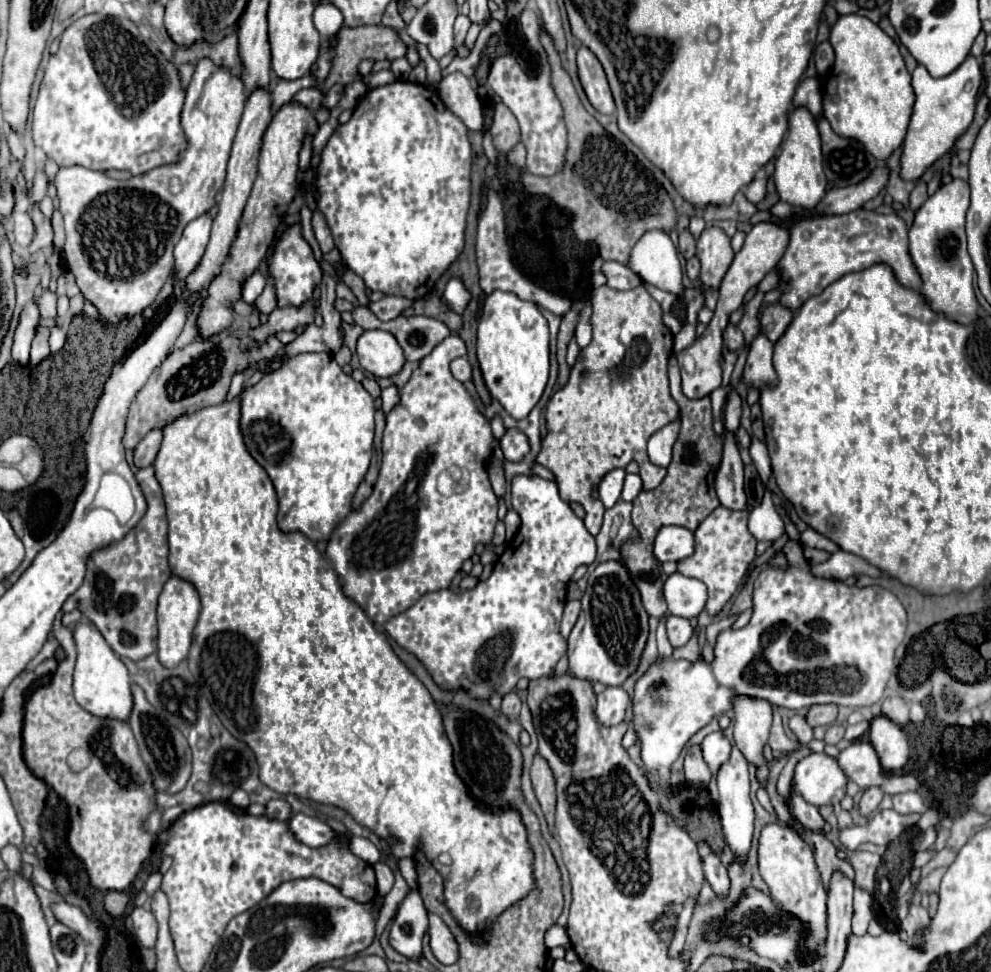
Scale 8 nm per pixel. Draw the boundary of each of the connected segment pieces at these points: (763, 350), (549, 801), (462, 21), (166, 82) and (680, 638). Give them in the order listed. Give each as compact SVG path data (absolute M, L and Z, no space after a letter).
M763 332L757 334L749 346L747 364L743 370L743 380L749 386L761 388L765 384L777 382L777 376L771 364L771 356L773 356L773 342Z
M537 754L531 766L531 782L533 782L533 790L537 794L537 800L541 804L541 810L545 814L549 832L555 834L555 780L553 780L553 772L549 768L549 764Z
M459 14L457 20L455 20L455 44L457 44L457 46L463 44L469 26L471 26L471 20L469 20L465 14Z
M87 14L87 16L81 16L79 20L75 20L71 26L67 26L67 30L61 34L59 52L49 58L49 64L45 68L45 76L41 82L41 90L37 96L37 104L33 108L33 140L35 140L35 146L39 146L43 152L47 152L47 156L53 158L61 168L79 164L79 166L89 168L89 170L117 168L117 170L127 170L133 176L137 176L137 174L143 174L143 172L153 170L157 166L173 164L179 158L179 154L187 148L187 138L185 138L185 132L181 128L183 102L185 102L185 88L181 86L179 68L173 62L167 62L163 54L155 56L147 50L145 40L139 34L139 28L135 22L131 22L129 18L111 18L111 16L103 16L103 14Z
M669 616L669 620L667 620L667 634L669 634L671 646L679 648L679 646L687 644L687 640L693 634L693 628L691 628L689 620L679 618L679 616Z

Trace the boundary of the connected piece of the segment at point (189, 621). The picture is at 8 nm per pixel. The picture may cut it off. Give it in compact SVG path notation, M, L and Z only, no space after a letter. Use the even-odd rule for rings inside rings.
M173 576L161 596L159 596L159 608L157 608L157 616L159 616L159 636L157 636L157 658L165 668L175 668L181 660L187 658L189 646L191 646L191 636L193 636L193 628L199 616L199 594L193 588L193 584Z

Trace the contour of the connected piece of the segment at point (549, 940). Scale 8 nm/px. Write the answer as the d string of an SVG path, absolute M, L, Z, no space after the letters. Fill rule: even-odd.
M553 924L553 926L547 930L547 934L545 934L545 944L547 944L549 950L551 950L551 948L557 948L557 946L561 946L561 948L571 948L571 940L569 940L565 928L559 926L559 924Z

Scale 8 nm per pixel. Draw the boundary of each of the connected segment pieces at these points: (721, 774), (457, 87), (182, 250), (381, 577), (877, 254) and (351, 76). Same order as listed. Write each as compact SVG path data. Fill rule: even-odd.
M733 748L727 764L723 764L723 768L719 768L717 786L719 786L719 806L717 806L717 810L719 810L721 824L723 824L725 842L731 846L735 856L745 858L747 850L751 848L755 812L753 812L751 798L749 798L749 762L739 752L739 748Z
M453 72L445 76L437 84L437 94L443 104L457 116L469 130L483 130L483 114L481 102L475 94L469 78L461 72Z
M205 212L203 216L199 216L197 220L189 222L179 244L175 246L175 278L181 280L181 284L185 282L185 276L195 270L195 266L199 264L205 246L209 242L209 230L211 230L211 216L209 212Z
M451 334L421 360L409 382L399 390L399 404L387 414L387 426L383 432L383 462L373 494L357 512L351 512L337 526L327 546L327 556L343 582L345 594L353 598L377 626L383 626L399 612L411 608L411 604L415 604L423 594L449 588L463 562L473 556L475 546L489 544L493 540L499 502L489 484L485 462L497 446L511 462L521 462L531 450L529 438L519 428L505 430L501 440L493 436L489 420L477 410L465 386L455 380L449 370L449 364L459 356L465 356L465 342L457 334ZM449 466L469 470L469 488L463 494L439 494L437 476Z
M855 210L839 216L819 216L799 222L789 222L789 248L779 262L781 270L781 304L797 310L807 298L821 294L829 284L849 272L865 270L873 264L889 264L897 280L911 290L921 288L921 276L909 254L907 224L897 214L877 214L871 210Z
M343 26L339 30L339 46L337 46L337 56L333 62L333 68L327 76L327 80L323 82L321 90L327 92L333 84L351 84L359 76L363 80L363 76L358 74L358 65L363 58L371 58L371 60L397 60L403 58L407 54L407 46L401 42L401 38L397 36L397 32L393 28L387 26L363 26L363 28L347 28Z

